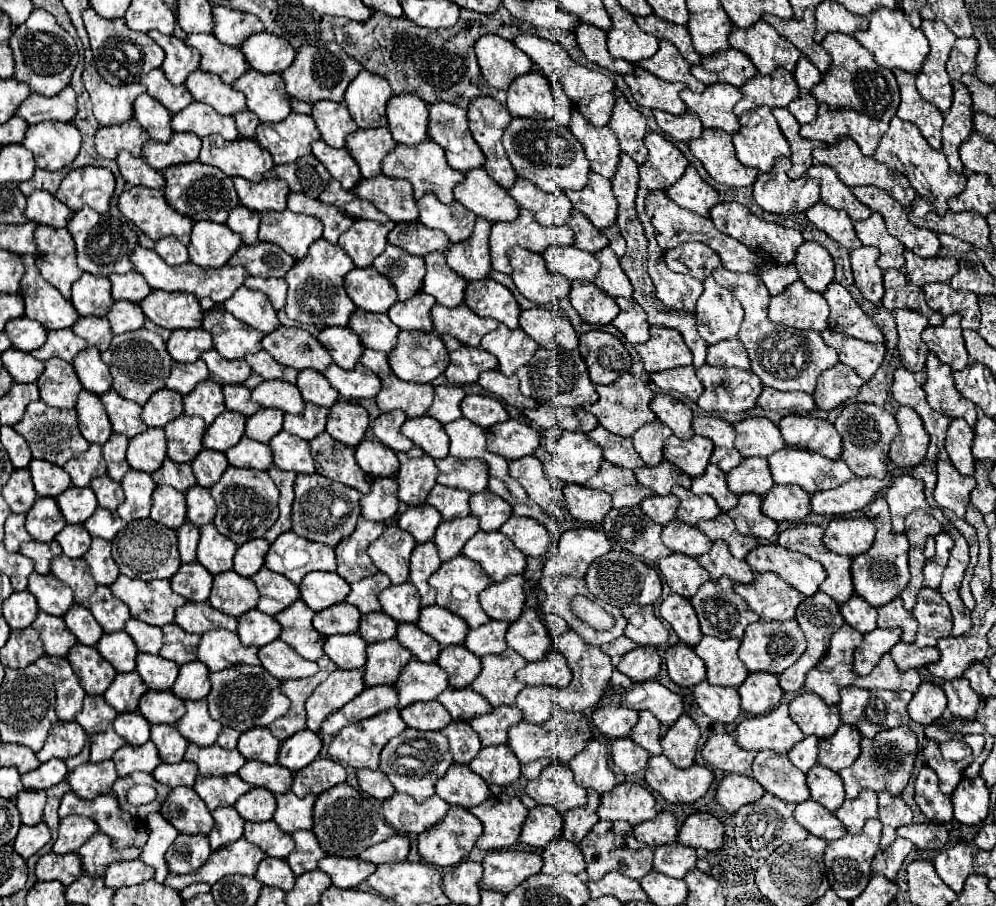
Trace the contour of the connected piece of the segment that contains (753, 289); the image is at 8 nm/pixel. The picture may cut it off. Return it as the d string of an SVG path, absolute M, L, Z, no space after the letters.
M716 268L712 272L714 280L728 288L744 308L744 322L740 326L738 338L742 340L748 356L750 356L750 370L762 380L764 386L782 390L782 392L806 392L812 394L818 382L818 376L838 364L838 354L834 348L828 348L818 332L812 330L794 330L788 326L780 326L768 320L768 302L770 294L756 274L742 274L730 272L726 268Z

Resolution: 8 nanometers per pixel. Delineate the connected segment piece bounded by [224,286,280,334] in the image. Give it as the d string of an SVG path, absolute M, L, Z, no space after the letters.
M246 286L238 288L234 296L228 298L224 302L224 308L262 334L270 334L280 326L280 320L276 316L276 310L268 302L268 296L264 292L248 290Z

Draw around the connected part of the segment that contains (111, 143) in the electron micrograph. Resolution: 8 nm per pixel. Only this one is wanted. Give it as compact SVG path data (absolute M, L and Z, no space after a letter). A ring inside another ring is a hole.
M128 120L120 126L98 128L96 150L100 156L110 160L114 160L120 150L128 150L134 156L142 156L142 148L148 140L148 132L136 120Z

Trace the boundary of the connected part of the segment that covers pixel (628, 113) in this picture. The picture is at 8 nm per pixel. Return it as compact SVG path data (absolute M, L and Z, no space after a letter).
M616 88L614 94L616 94L616 104L614 104L608 126L618 136L620 150L632 156L638 164L642 164L648 156L646 146L644 146L644 138L648 134L648 120L640 110L628 104L622 90Z

